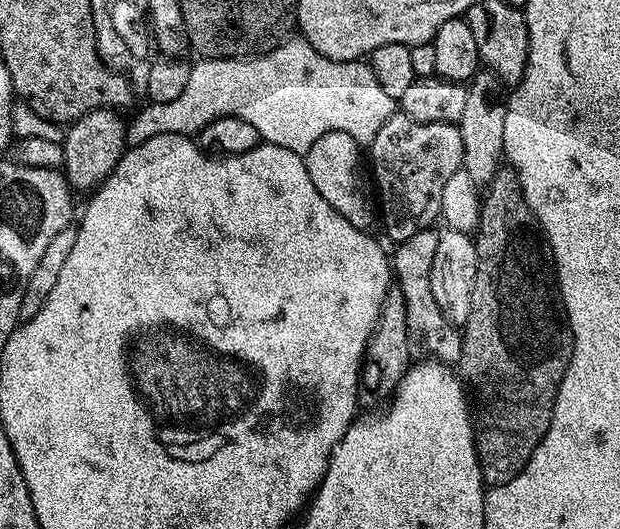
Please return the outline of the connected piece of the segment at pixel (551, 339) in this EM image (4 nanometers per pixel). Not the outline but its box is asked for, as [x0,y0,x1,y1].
[456,166,574,488]

